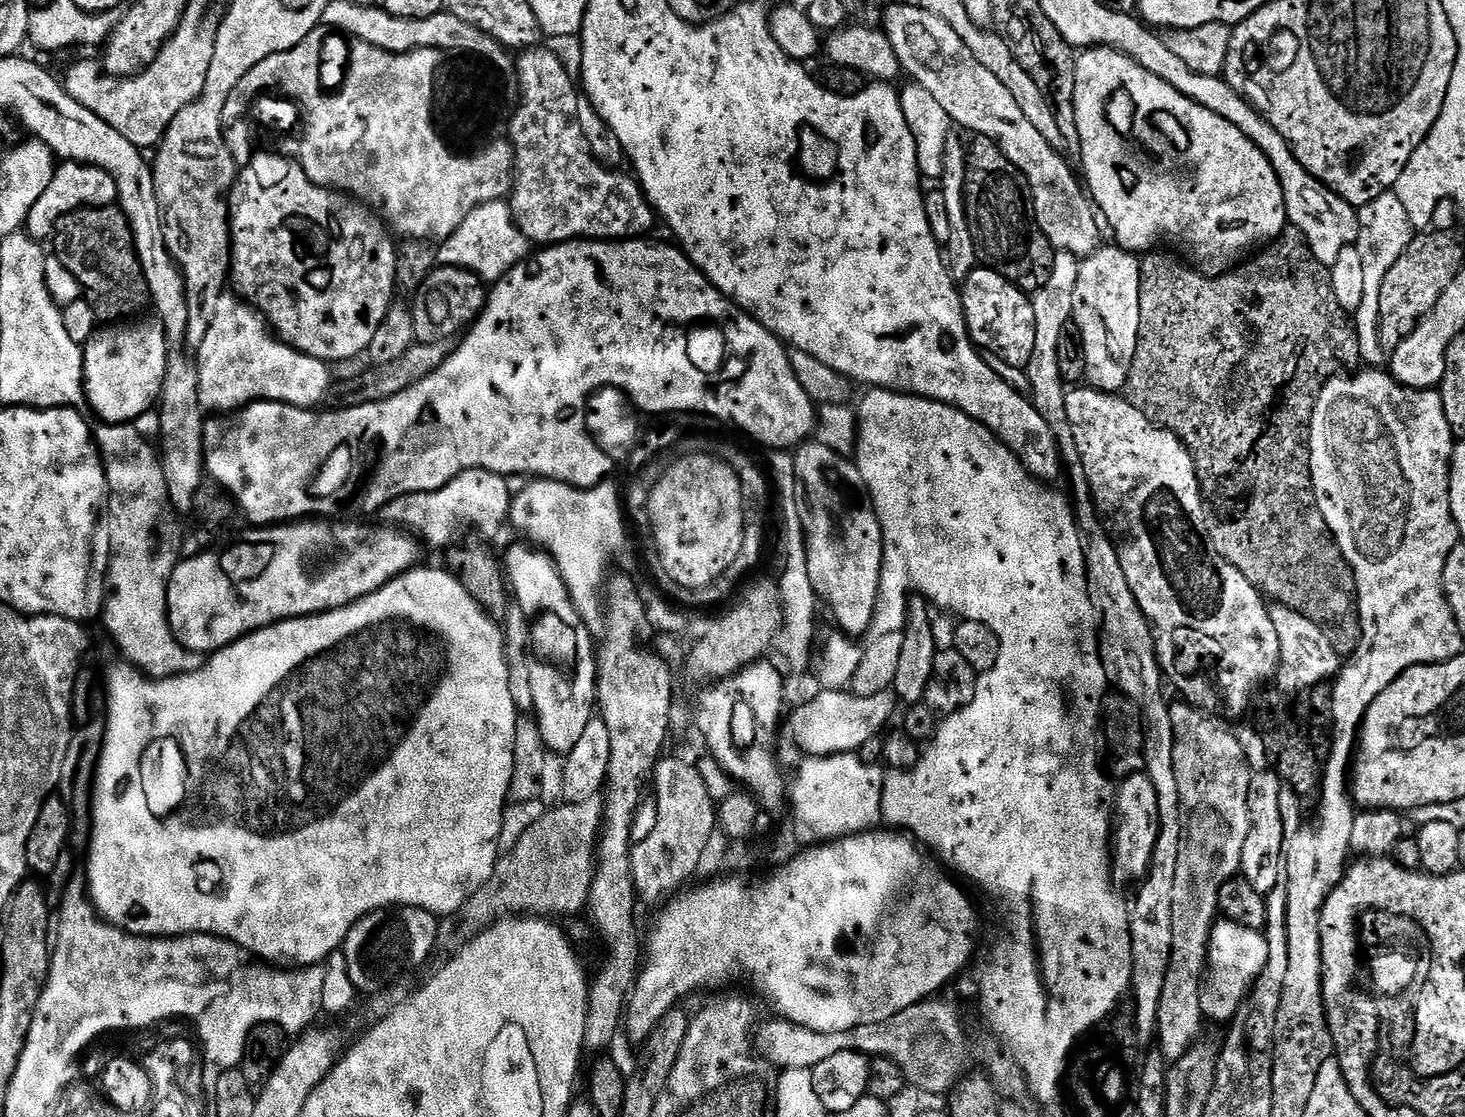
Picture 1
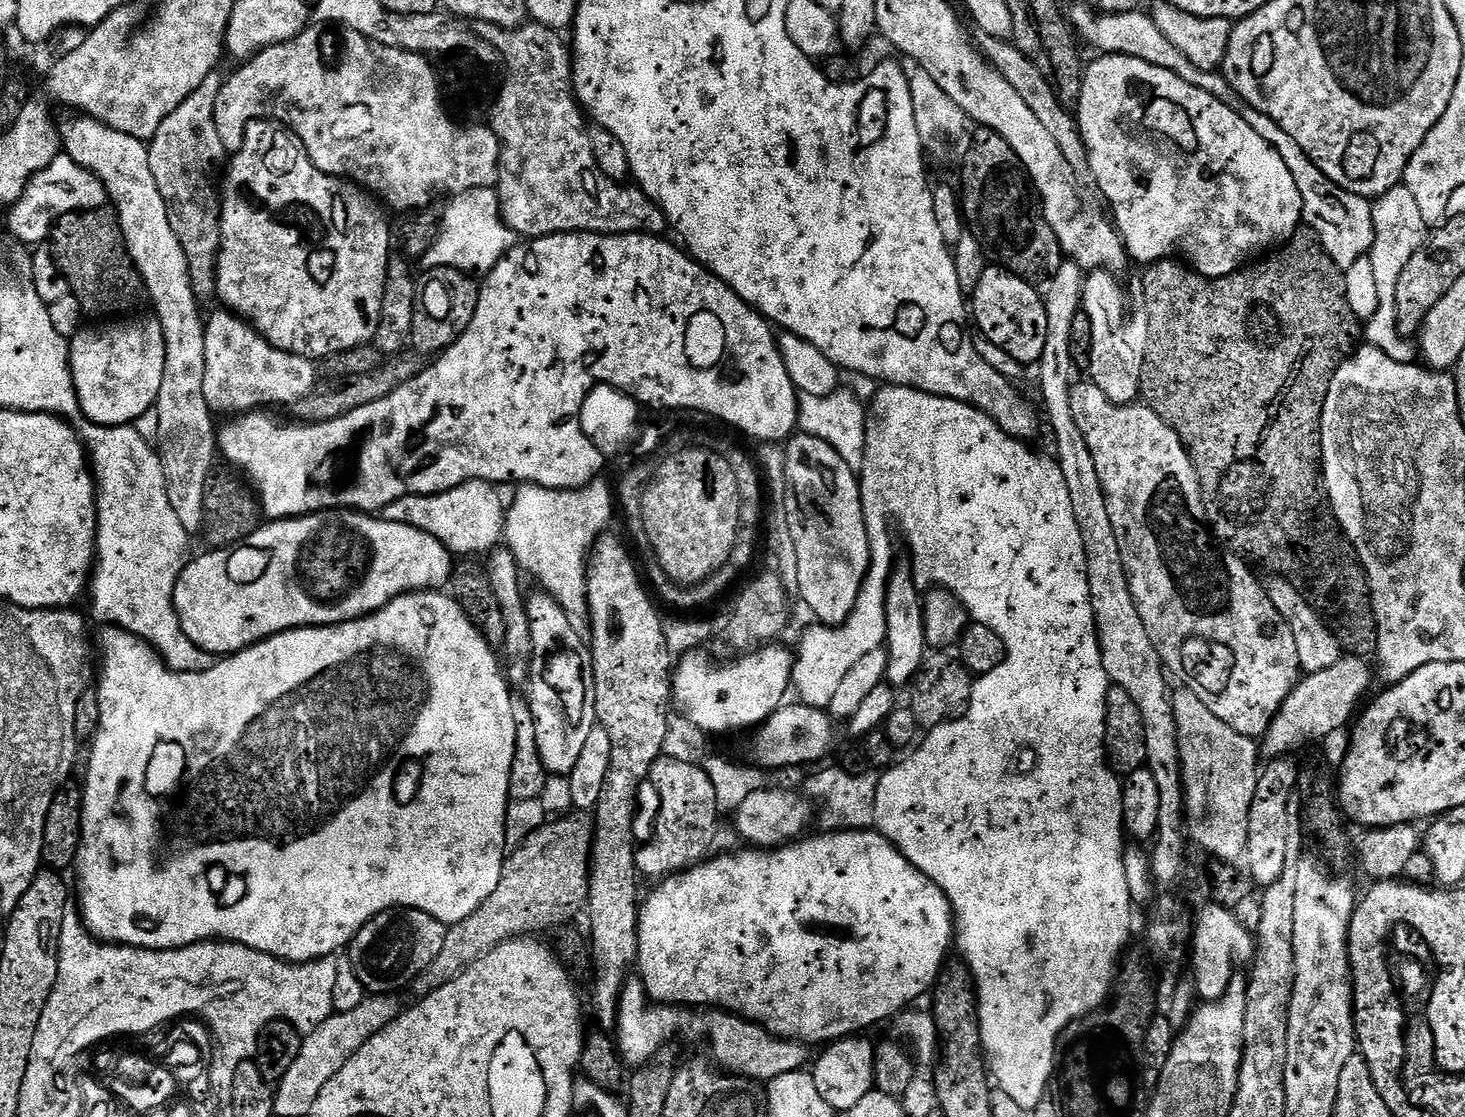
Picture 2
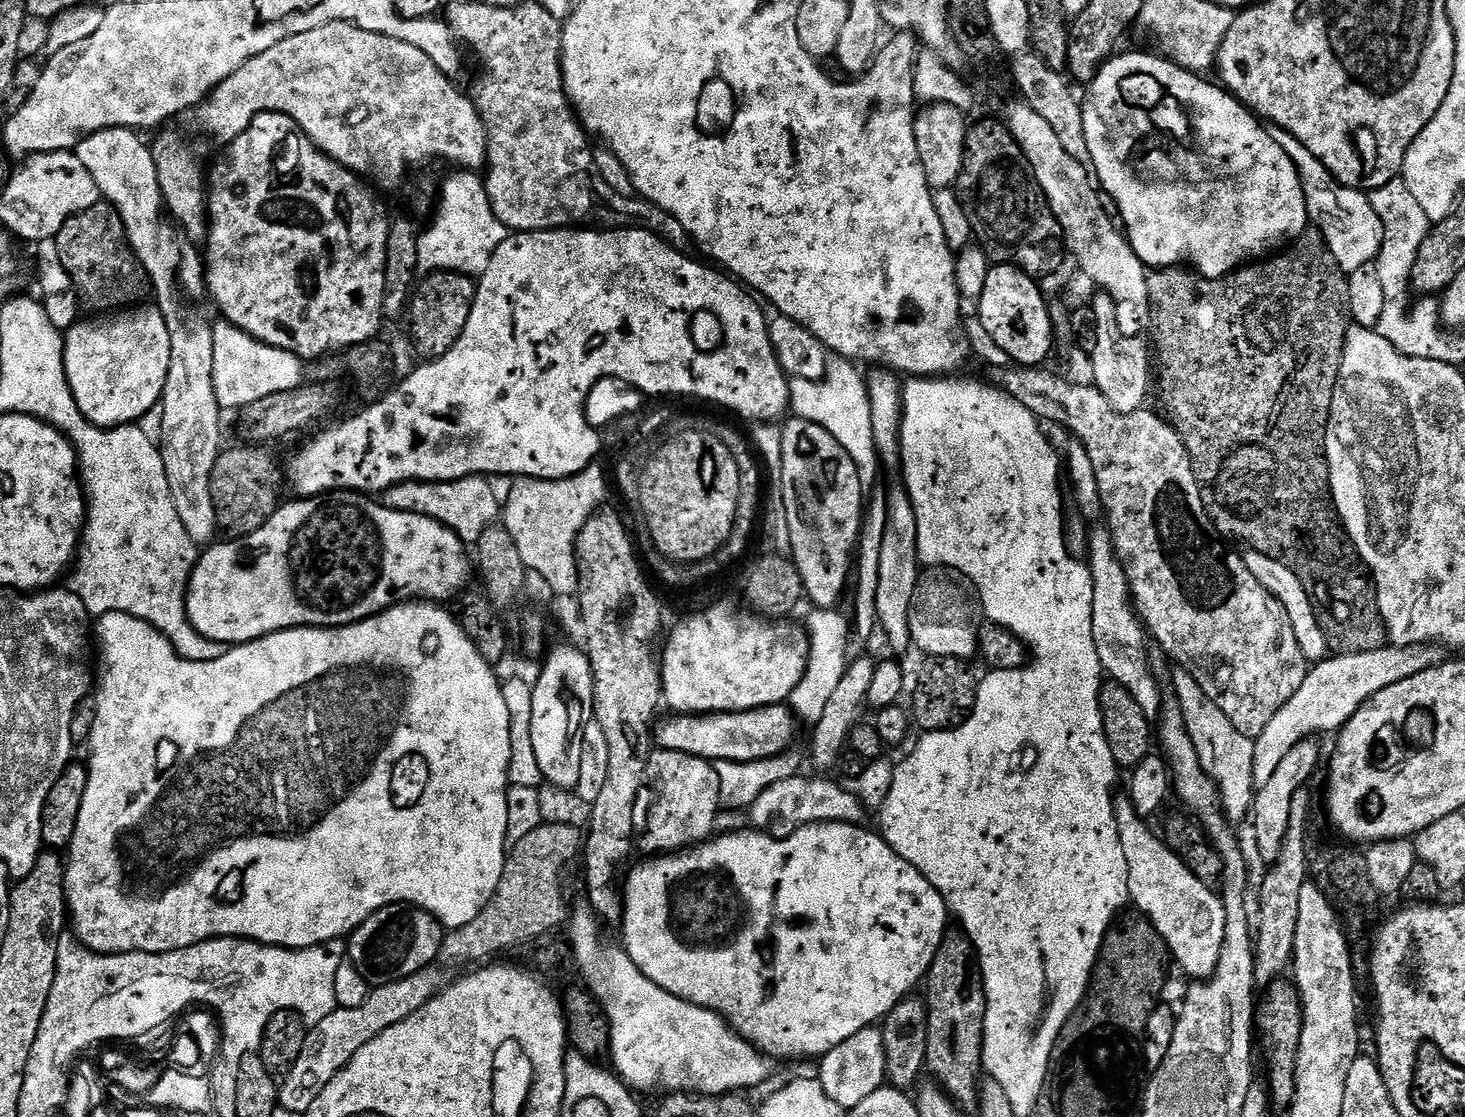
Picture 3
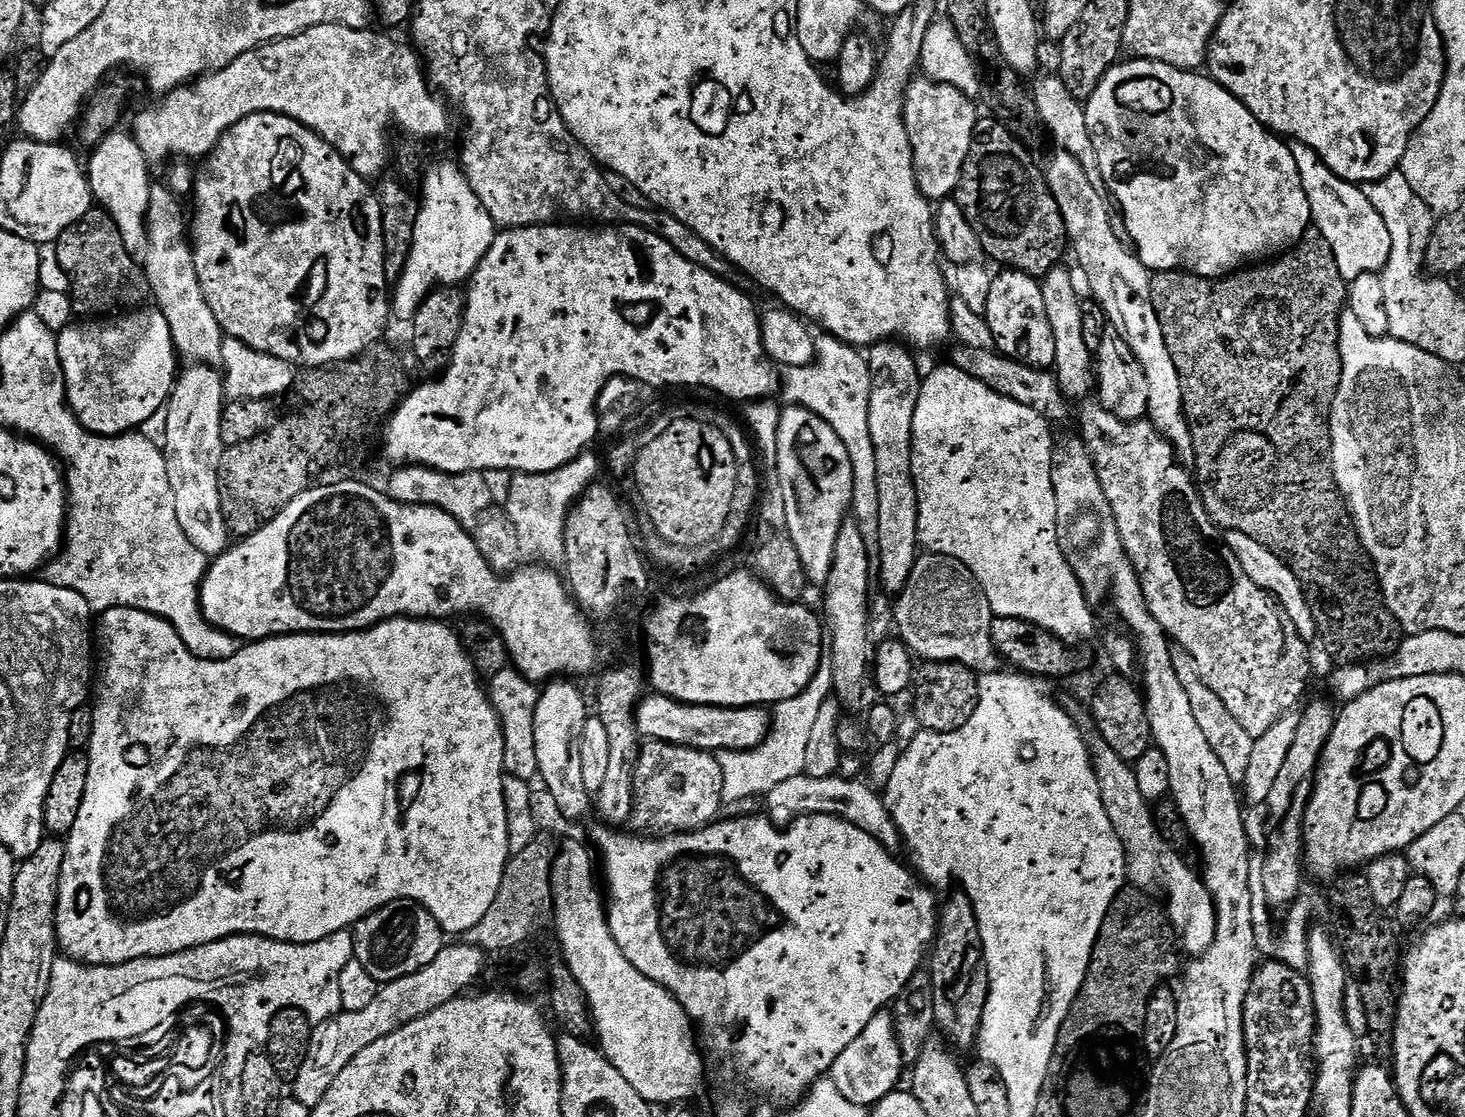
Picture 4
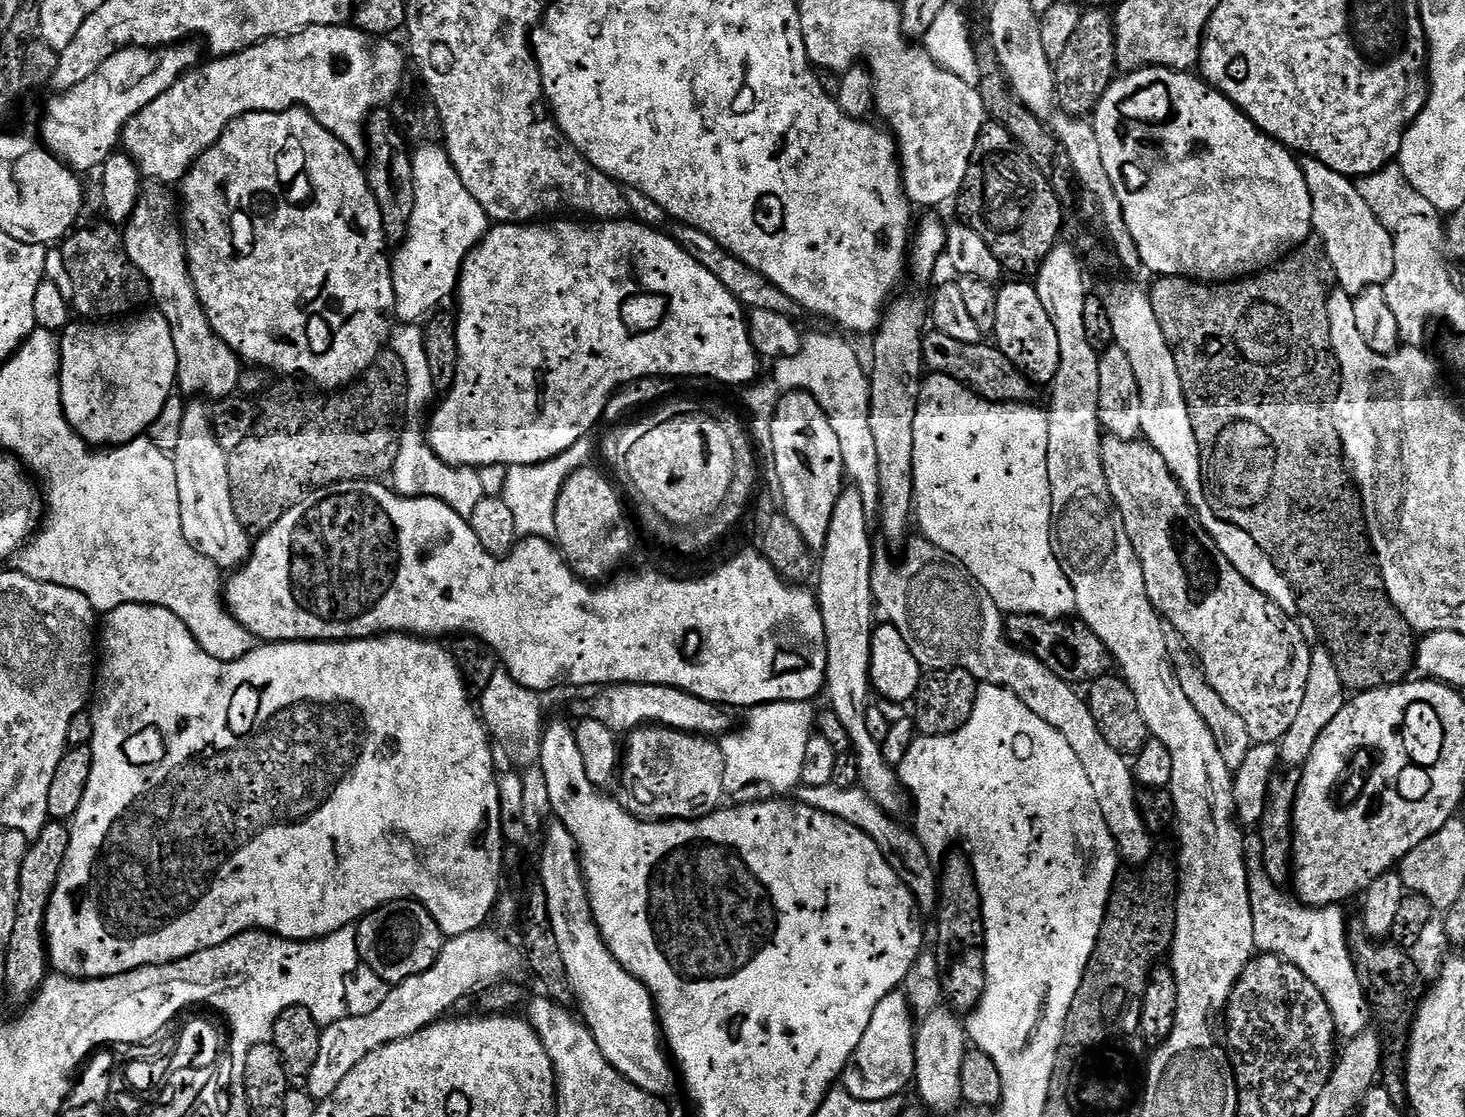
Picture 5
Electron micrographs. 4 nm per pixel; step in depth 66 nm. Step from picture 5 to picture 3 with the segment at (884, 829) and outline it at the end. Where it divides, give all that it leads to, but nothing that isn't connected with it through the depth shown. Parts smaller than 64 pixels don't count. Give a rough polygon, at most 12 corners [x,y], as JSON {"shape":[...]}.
{"shape":[[804,774],[774,782],[748,810],[784,839],[816,823],[859,825],[859,800]]}

